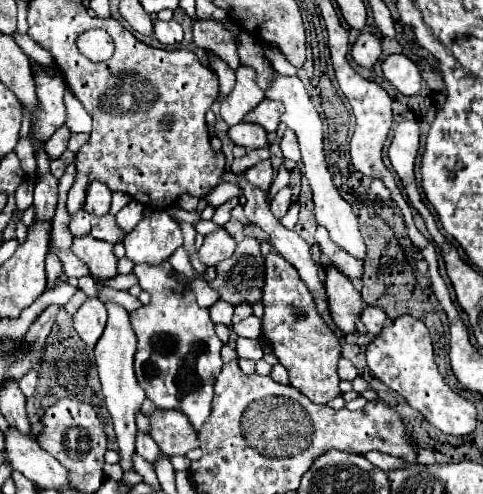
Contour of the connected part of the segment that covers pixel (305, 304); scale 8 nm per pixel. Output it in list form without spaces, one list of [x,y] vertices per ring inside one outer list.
[[[277,252],[267,254],[265,288],[263,288],[263,308],[265,338],[273,344],[273,354],[287,368],[291,386],[303,392],[315,404],[327,404],[331,398],[339,396],[339,376],[337,362],[341,358],[341,346],[337,336],[319,316],[309,290],[301,284],[297,270]]]

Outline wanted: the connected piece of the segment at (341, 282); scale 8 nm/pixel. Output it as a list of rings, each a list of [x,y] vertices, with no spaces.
[[[333,266],[325,270],[325,288],[329,296],[329,312],[335,324],[345,332],[355,332],[355,322],[363,312],[361,292],[355,290],[347,276],[341,276]]]

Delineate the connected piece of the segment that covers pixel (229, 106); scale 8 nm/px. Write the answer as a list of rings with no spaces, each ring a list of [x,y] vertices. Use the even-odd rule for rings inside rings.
[[[241,64],[235,74],[237,82],[221,102],[221,118],[229,126],[239,124],[245,114],[251,112],[265,98],[265,92],[255,84],[255,68]]]

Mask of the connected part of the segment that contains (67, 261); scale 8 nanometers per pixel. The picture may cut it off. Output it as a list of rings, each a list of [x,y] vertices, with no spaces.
[[[71,250],[61,252],[61,264],[63,264],[63,272],[69,278],[81,278],[81,276],[87,276],[89,274],[87,264],[83,264]]]

